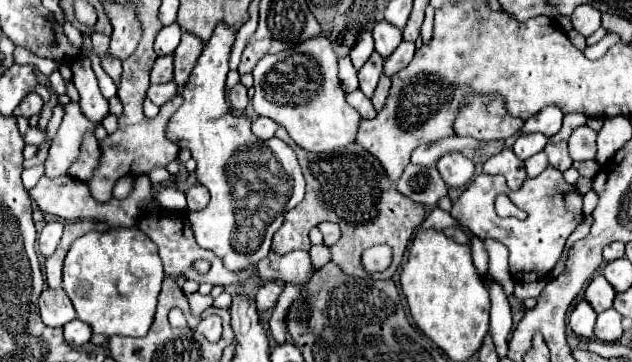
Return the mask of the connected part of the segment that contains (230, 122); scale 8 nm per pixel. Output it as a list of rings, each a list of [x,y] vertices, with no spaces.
[[[219,23],[211,41],[183,87],[183,105],[171,117],[167,137],[181,149],[191,149],[197,161],[197,179],[211,193],[211,201],[199,213],[187,213],[195,239],[201,247],[213,251],[227,269],[241,271],[257,265],[269,255],[271,239],[283,225],[289,209],[299,205],[305,195],[305,179],[295,153],[277,137],[267,141],[251,133],[251,121],[245,115],[231,115],[225,101],[225,79],[229,73],[229,51],[235,31]]]

